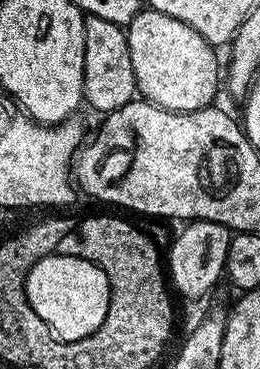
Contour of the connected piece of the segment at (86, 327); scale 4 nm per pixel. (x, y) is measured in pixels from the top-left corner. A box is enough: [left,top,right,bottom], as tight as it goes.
[26,254,110,340]

